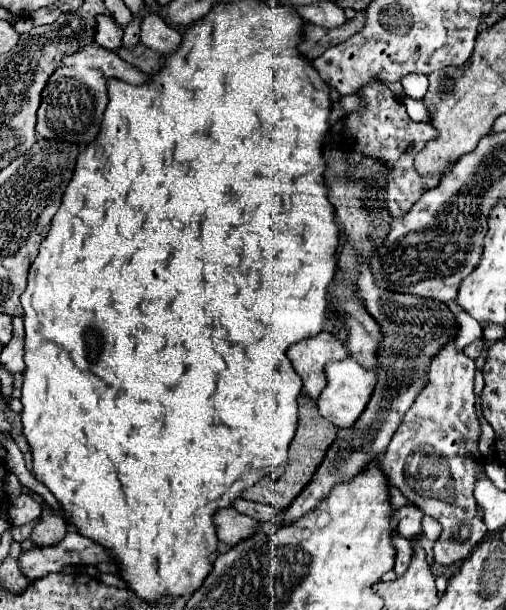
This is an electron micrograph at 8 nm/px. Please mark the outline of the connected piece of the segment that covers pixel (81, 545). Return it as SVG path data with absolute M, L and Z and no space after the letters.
M69 530L59 544L35 546L29 552L21 552L17 558L19 570L29 582L35 582L51 572L61 572L65 566L89 566L109 560L109 554L101 550L101 546L89 542L89 538L81 538L73 530Z

